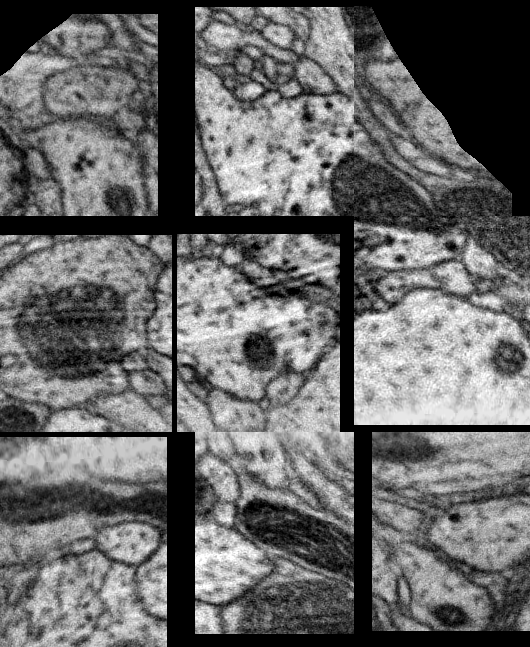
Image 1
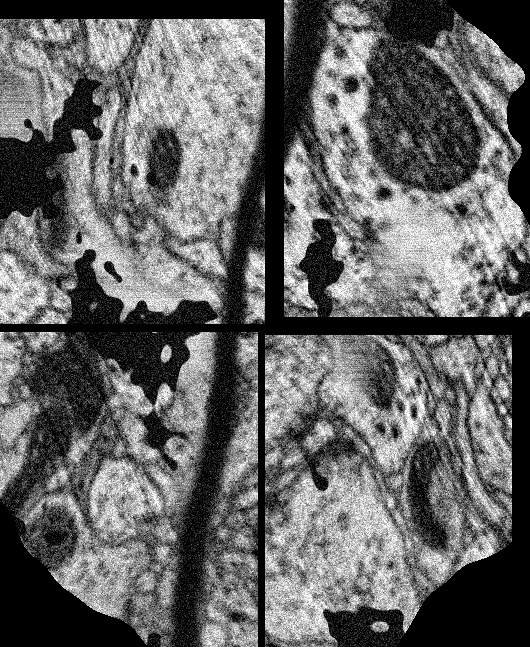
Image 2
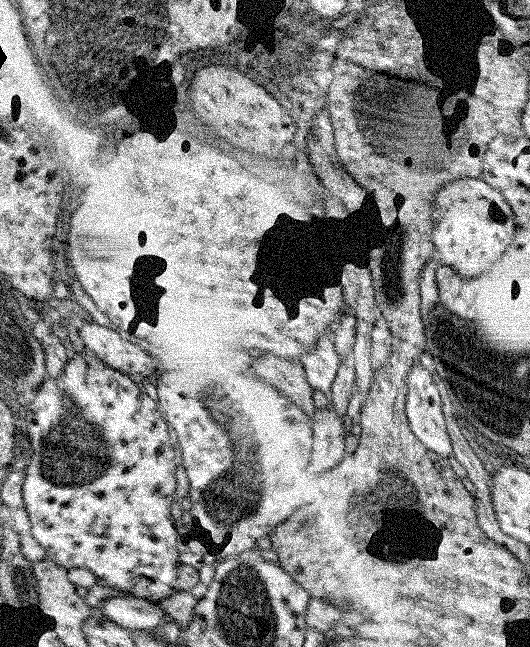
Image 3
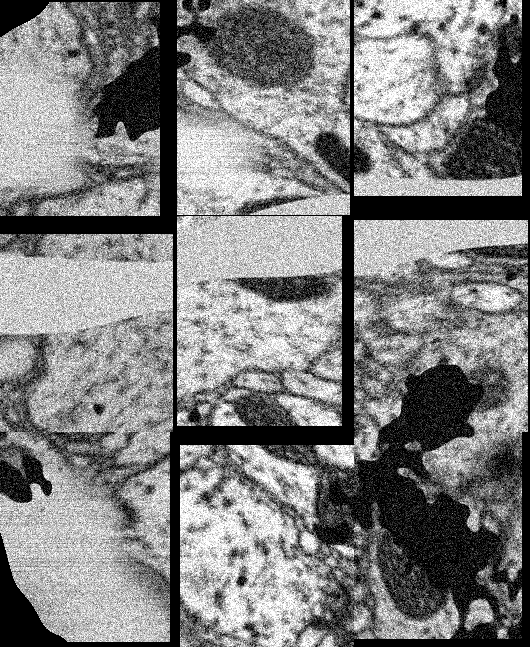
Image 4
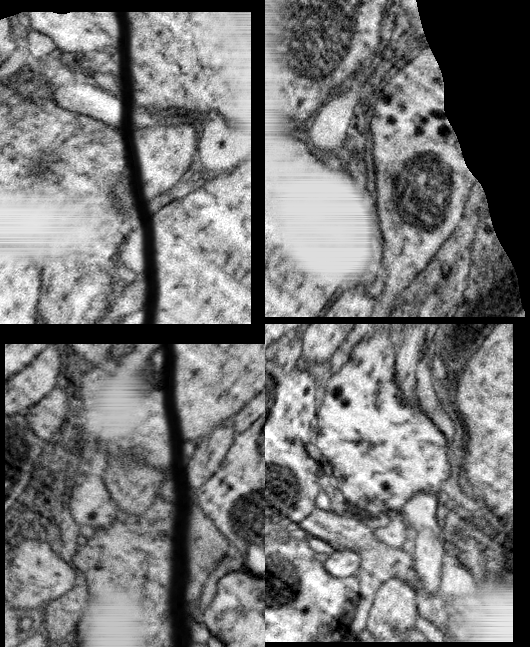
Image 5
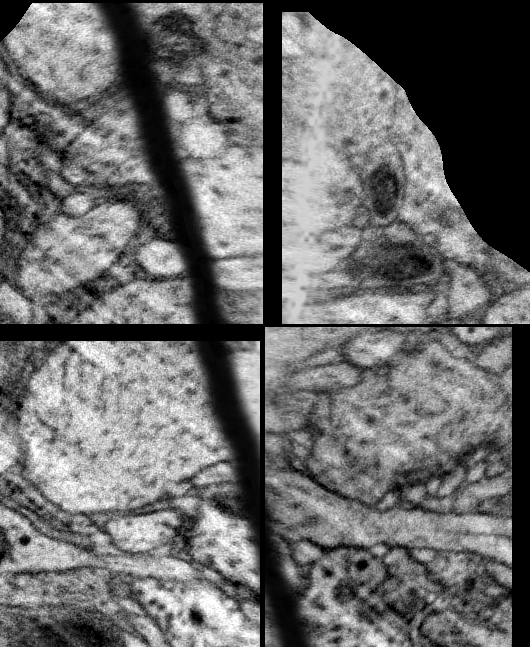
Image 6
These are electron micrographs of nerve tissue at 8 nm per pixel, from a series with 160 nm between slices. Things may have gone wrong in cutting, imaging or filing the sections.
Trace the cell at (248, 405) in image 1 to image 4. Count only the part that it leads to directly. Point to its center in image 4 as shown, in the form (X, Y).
(303, 383)

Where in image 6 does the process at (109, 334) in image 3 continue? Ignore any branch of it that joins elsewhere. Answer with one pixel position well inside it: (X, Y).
(141, 534)

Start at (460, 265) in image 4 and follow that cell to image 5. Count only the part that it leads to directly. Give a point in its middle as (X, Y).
(47, 416)

